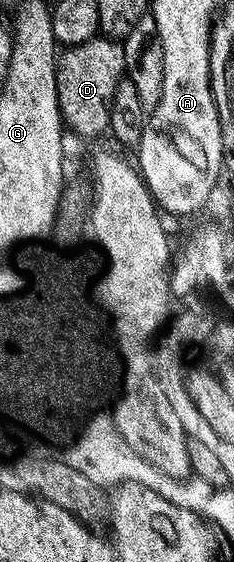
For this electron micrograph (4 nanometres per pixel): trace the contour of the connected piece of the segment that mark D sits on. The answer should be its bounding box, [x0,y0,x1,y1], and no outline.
[57,38,125,136]

